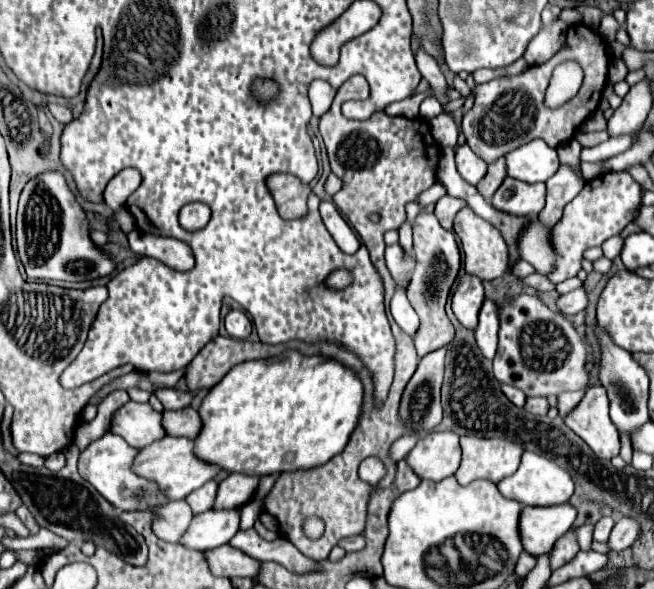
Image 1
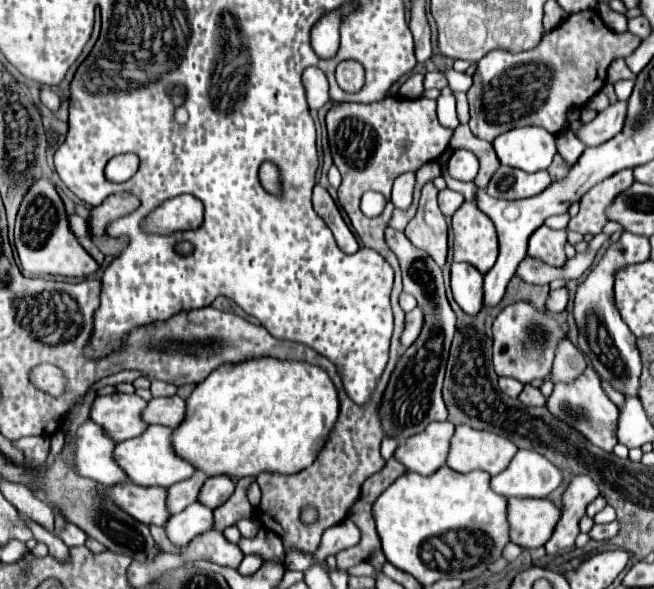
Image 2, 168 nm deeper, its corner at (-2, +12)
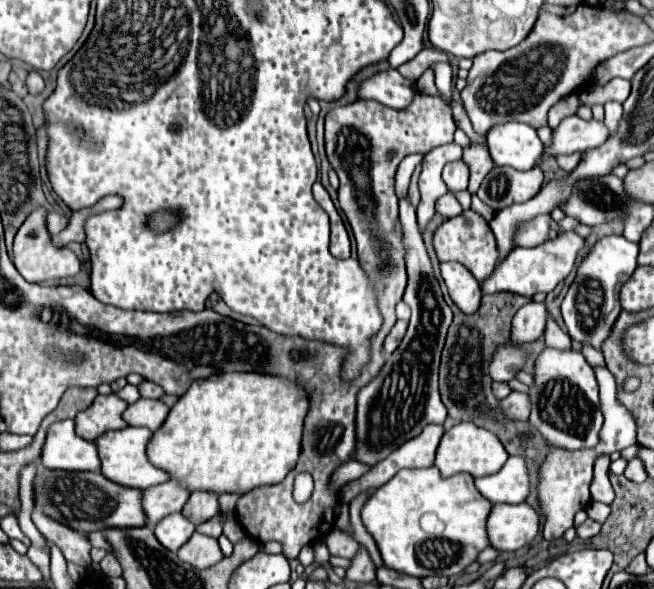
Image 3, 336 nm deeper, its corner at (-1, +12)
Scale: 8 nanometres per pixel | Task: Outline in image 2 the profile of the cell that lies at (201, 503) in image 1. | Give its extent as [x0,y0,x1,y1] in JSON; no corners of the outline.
[167,472,209,514]

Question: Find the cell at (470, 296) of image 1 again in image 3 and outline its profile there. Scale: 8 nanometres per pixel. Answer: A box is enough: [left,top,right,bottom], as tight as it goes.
[440,262,482,314]

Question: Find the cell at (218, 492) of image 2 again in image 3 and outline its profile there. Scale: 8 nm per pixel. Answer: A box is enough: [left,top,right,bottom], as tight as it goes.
[182,492,218,524]

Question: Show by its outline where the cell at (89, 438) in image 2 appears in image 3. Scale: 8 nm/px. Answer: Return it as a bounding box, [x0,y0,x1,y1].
[40,420,100,470]

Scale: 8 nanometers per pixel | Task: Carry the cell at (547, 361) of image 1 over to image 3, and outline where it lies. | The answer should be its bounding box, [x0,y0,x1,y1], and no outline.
[490,346,526,382]

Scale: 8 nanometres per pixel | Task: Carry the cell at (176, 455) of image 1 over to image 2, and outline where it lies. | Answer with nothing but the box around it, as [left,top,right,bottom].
[113,426,197,488]

